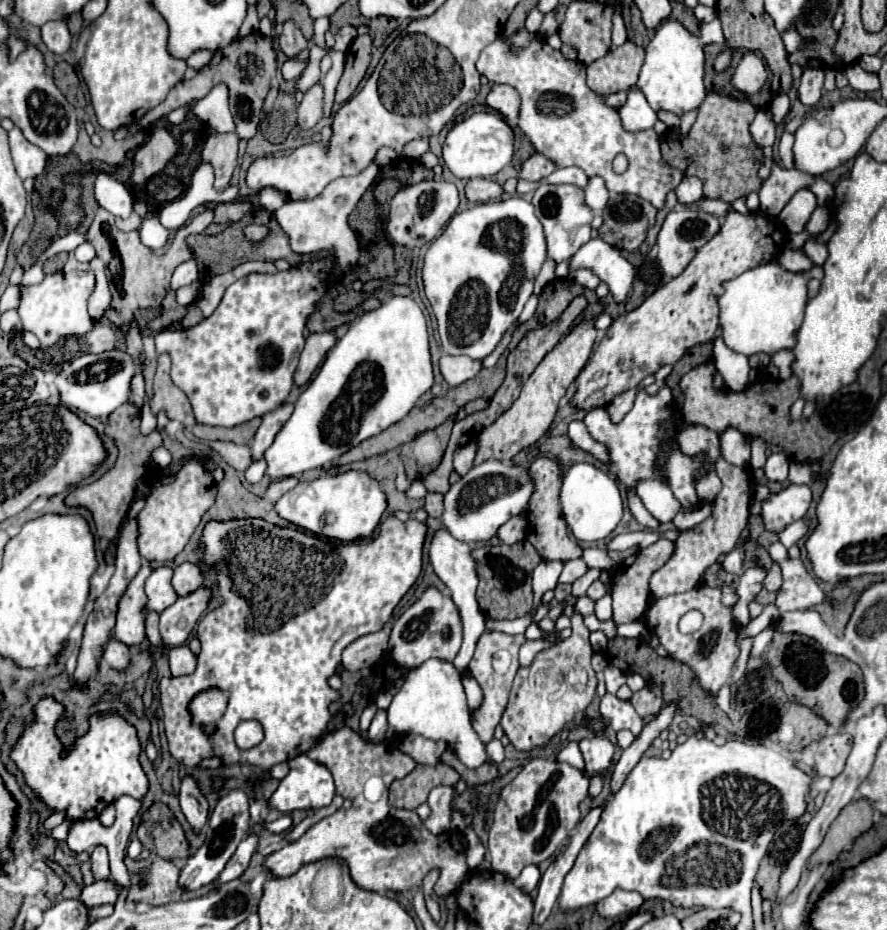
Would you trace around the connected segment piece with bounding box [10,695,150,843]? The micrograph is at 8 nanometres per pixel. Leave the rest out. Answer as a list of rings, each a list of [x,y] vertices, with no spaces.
[[[52,695],[42,697],[36,707],[34,707],[34,719],[24,723],[24,731],[18,737],[16,745],[10,751],[10,759],[14,761],[14,765],[22,771],[26,785],[34,791],[34,795],[52,811],[62,811],[66,813],[64,823],[52,829],[52,837],[58,843],[64,843],[68,839],[68,831],[70,825],[74,821],[82,821],[82,819],[96,819],[104,807],[108,807],[110,803],[114,803],[114,799],[118,799],[120,795],[132,795],[136,799],[142,799],[148,793],[148,777],[140,765],[140,739],[138,739],[138,731],[134,725],[130,725],[118,711],[106,711],[106,713],[92,713],[88,717],[88,731],[86,735],[74,739],[72,747],[64,753],[64,743],[62,739],[56,735],[56,723],[60,719],[66,717],[66,709],[64,703],[56,701]]]

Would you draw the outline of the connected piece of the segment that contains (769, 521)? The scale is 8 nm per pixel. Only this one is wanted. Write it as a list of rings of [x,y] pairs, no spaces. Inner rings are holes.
[[[788,485],[784,491],[774,493],[770,501],[762,503],[764,527],[768,531],[780,531],[784,525],[802,519],[810,507],[812,491],[808,485]]]

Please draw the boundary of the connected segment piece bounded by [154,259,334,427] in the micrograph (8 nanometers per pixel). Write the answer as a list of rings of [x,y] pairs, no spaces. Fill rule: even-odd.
[[[320,259],[320,261],[310,261],[310,263],[300,263],[296,267],[290,267],[288,271],[282,271],[282,273],[276,273],[276,275],[262,275],[262,273],[252,273],[244,279],[238,279],[236,283],[232,283],[226,293],[224,293],[224,299],[220,301],[218,309],[206,317],[202,323],[198,323],[196,327],[190,327],[190,329],[182,329],[182,331],[160,331],[154,339],[156,339],[156,351],[158,353],[168,353],[172,357],[172,381],[188,395],[190,399],[190,405],[192,405],[192,411],[194,411],[194,417],[198,423],[204,423],[204,425],[218,425],[218,427],[236,427],[240,423],[246,423],[254,417],[262,417],[266,415],[268,411],[276,409],[278,405],[282,405],[286,401],[286,397],[290,395],[290,389],[294,385],[294,371],[298,367],[298,357],[304,349],[304,327],[306,327],[306,319],[308,315],[314,311],[316,303],[324,297],[326,293],[326,281],[332,277],[332,271],[334,271],[334,261],[330,259]]]

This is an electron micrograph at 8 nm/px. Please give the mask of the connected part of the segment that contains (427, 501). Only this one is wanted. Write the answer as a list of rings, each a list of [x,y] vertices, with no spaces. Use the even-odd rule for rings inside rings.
[[[428,493],[424,497],[424,509],[428,511],[430,517],[440,517],[442,515],[442,495],[440,493]]]

